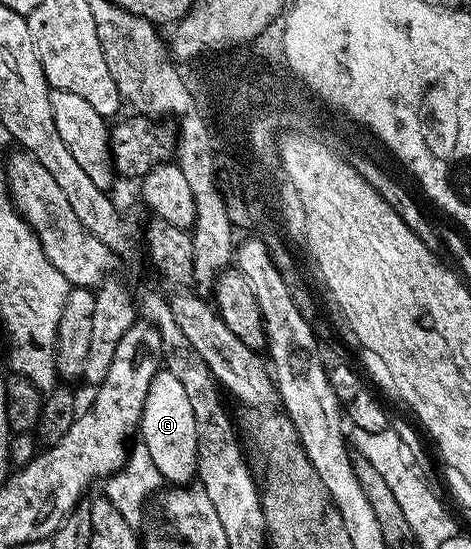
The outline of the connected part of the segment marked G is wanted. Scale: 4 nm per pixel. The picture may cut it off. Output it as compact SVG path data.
M159 370L158 376L152 381L142 414L140 439L146 443L152 453L153 463L167 484L186 485L197 476L198 434L196 417L192 413L192 401L188 401L184 385L180 385L180 380L172 377L168 370Z

